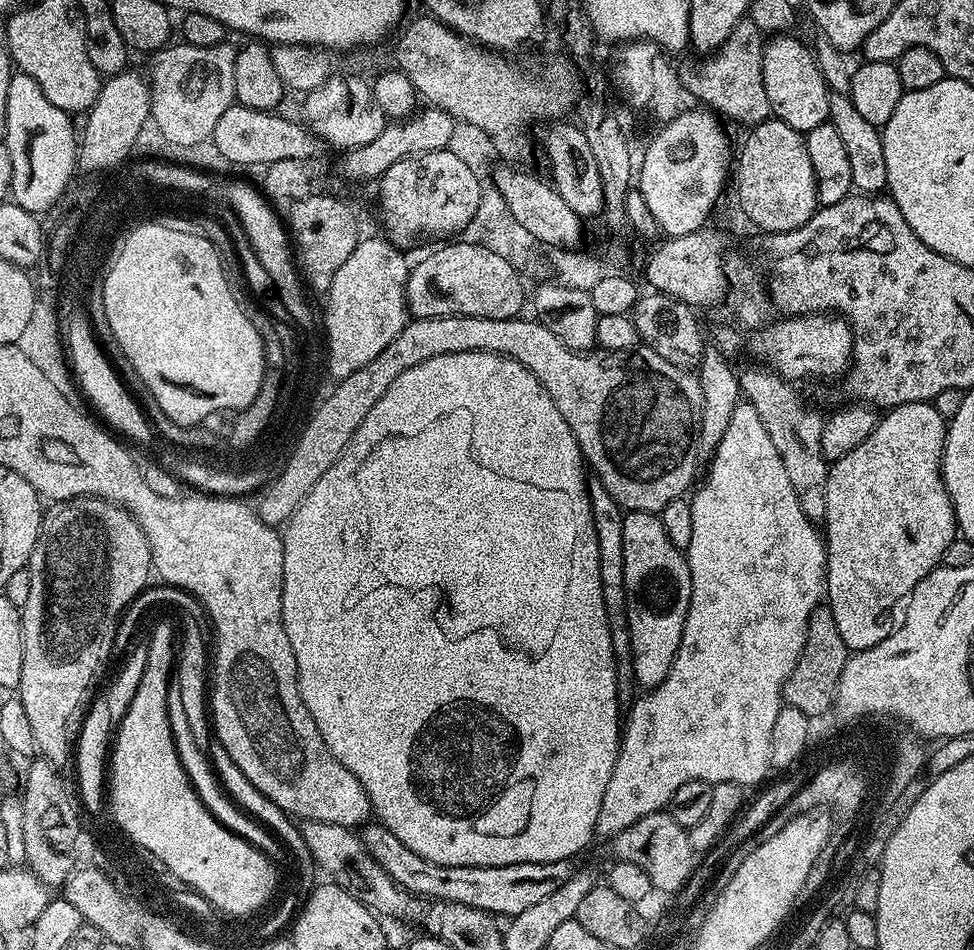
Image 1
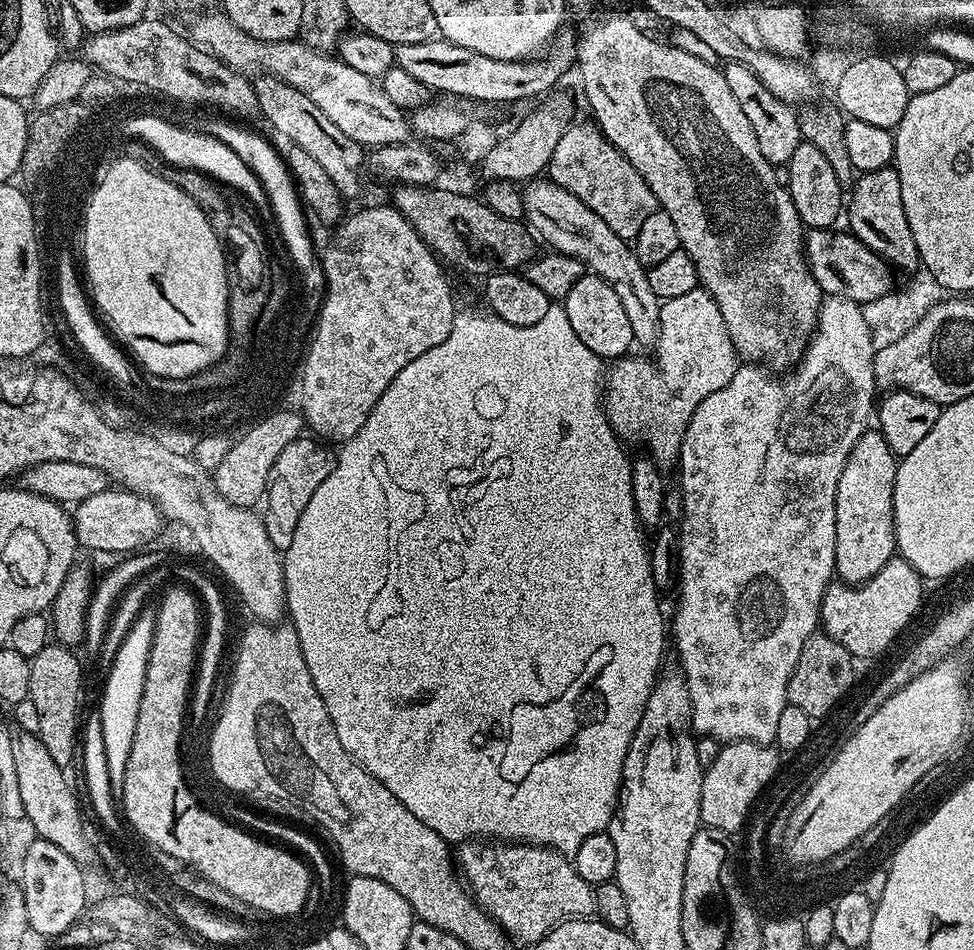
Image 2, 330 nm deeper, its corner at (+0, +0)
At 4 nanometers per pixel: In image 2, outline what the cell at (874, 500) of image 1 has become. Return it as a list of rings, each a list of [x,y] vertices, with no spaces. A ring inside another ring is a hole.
[[[879,430],[863,432],[842,466],[836,491],[836,541],[834,542],[835,575],[843,583],[864,584],[890,558],[897,555],[894,526],[894,482],[898,457],[890,450]]]

